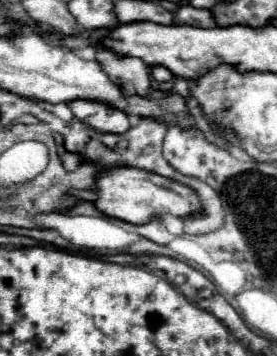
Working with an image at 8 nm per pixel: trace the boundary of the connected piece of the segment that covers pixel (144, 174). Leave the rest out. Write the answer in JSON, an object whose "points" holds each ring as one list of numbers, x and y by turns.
{"points":[[113,167,97,177,95,207,109,217,135,225,145,225,163,213,181,219,197,215,201,211,201,199,191,187,183,183,175,183,173,179,167,179,163,175,143,169,133,169,133,167]]}

